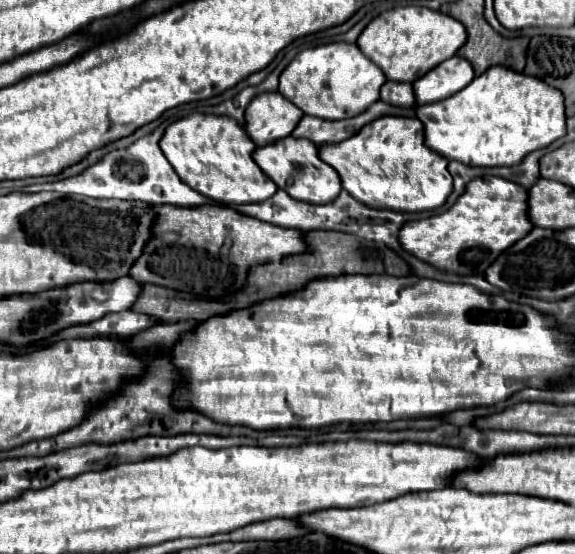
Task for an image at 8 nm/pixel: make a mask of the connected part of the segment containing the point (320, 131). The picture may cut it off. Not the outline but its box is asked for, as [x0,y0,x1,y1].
[291,100,415,146]

